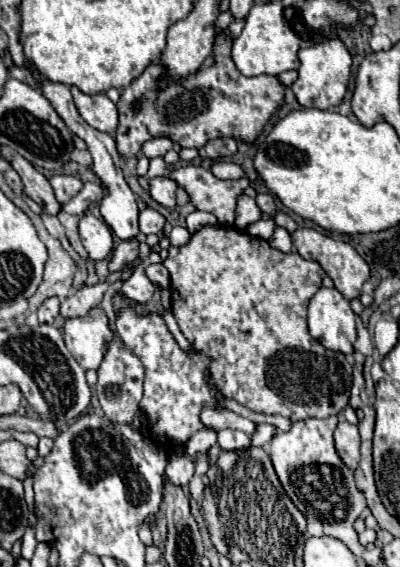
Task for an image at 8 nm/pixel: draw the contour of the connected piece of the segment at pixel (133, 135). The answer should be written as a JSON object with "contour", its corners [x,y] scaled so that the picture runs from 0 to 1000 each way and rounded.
{"contour":[[[550,56],[550,63],[535,74],[535,106],[540,113],[530,120],[510,120],[490,127],[490,134],[475,134],[470,141],[450,141],[450,155],[420,155],[420,162],[380,162],[370,176],[360,176],[360,190],[330,205],[310,183],[320,176],[350,176],[370,155],[380,155],[380,141],[400,134],[400,113],[395,106],[380,109],[350,138],[340,138],[300,169],[295,198],[300,215],[290,226],[290,261],[300,275],[330,279],[340,275],[360,250],[415,240],[430,250],[445,250],[465,261],[505,261],[520,247],[575,240],[600,243],[610,250],[635,250],[645,236],[655,233],[660,219],[675,212],[680,198],[695,190],[695,183],[710,176],[710,152],[690,134],[600,134],[590,127],[590,116],[580,113],[570,92],[580,74],[565,63],[570,56]]]}

